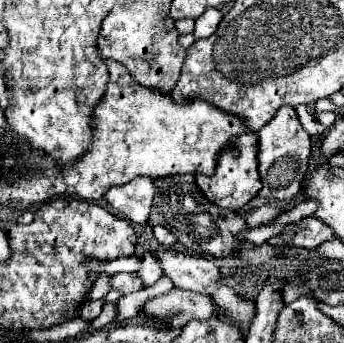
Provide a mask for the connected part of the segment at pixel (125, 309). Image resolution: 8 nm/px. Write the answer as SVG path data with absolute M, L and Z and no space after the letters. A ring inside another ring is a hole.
M161 278L157 284L149 286L149 288L143 288L139 292L131 292L131 294L125 294L117 300L117 320L115 324L123 324L127 320L133 320L137 318L141 312L143 312L143 306L147 304L147 300L159 296L159 294L165 294L173 288L173 282L169 278Z

